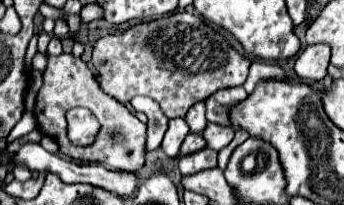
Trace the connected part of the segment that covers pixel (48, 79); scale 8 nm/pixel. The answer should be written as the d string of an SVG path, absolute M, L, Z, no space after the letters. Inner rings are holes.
M61 53L61 55L45 55L47 57L47 67L43 73L43 87L37 93L35 101L35 119L37 119L37 129L55 139L59 145L59 151L73 161L97 161L107 169L125 169L125 171L139 171L145 163L147 151L147 125L141 123L123 103L117 99L109 97L107 93L101 91L95 75L91 69L75 55L71 53ZM73 107L87 107L101 123L101 129L97 133L97 141L87 147L77 147L69 141L67 137L67 123L65 123L65 113Z

